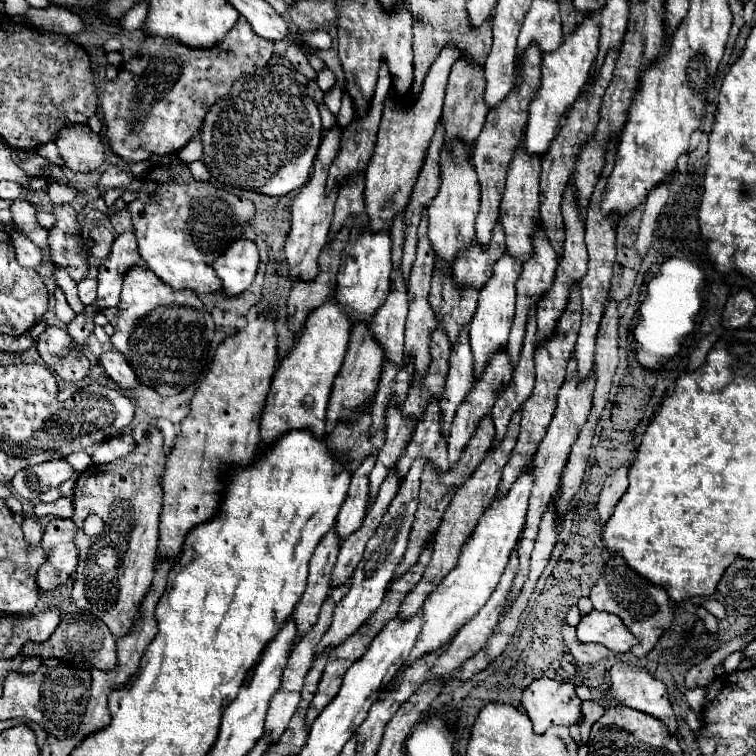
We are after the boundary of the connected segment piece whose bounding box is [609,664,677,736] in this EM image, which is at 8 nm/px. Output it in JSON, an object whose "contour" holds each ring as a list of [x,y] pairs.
{"contour":[[[615,664],[611,668],[611,700],[617,698],[621,704],[655,716],[667,726],[669,736],[677,734],[677,720],[667,698],[663,682],[655,680],[643,666]]]}

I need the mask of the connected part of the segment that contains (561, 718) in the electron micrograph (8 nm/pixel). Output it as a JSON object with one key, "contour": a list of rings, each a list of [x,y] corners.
{"contour":[[[539,678],[523,692],[521,704],[537,734],[543,734],[555,724],[571,726],[583,720],[581,700],[577,698],[575,686],[571,682]]]}

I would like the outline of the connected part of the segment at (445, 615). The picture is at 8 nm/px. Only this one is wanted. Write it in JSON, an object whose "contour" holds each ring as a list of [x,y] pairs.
{"contour":[[[527,468],[517,482],[511,486],[505,498],[495,498],[491,506],[483,512],[479,518],[477,528],[469,536],[467,544],[463,546],[459,564],[447,578],[437,586],[437,590],[427,598],[423,606],[423,628],[419,634],[419,640],[415,648],[411,650],[411,656],[403,662],[403,666],[413,664],[419,656],[425,656],[429,652],[435,652],[437,648],[445,646],[451,642],[451,638],[485,606],[489,596],[493,594],[507,560],[513,552],[513,548],[519,542],[519,534],[525,524],[525,512],[527,512],[527,500],[531,494],[531,484],[533,484],[533,472]]]}

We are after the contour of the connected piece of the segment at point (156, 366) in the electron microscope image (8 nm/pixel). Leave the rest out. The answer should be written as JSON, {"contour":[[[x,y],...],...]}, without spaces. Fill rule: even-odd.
{"contour":[[[131,268],[131,272],[125,274],[123,290],[121,290],[121,302],[115,308],[103,310],[103,314],[109,318],[109,324],[115,328],[115,334],[111,336],[113,348],[123,353],[129,366],[137,374],[139,382],[143,386],[149,386],[157,390],[159,394],[171,396],[183,392],[187,386],[197,384],[199,378],[207,372],[209,366],[209,344],[215,332],[215,324],[203,302],[197,298],[191,290],[173,290],[169,284],[159,280],[151,270],[145,268]]]}

